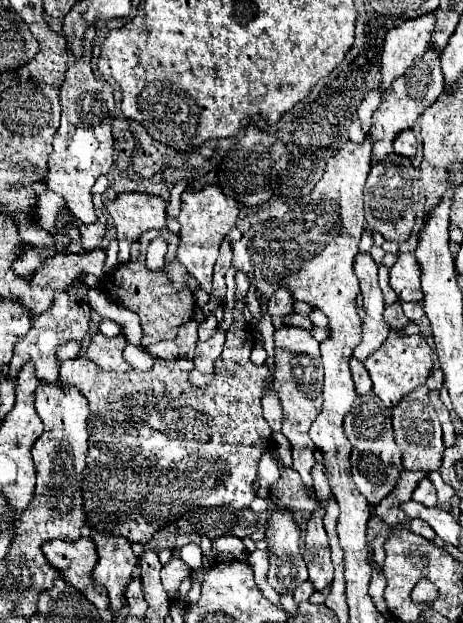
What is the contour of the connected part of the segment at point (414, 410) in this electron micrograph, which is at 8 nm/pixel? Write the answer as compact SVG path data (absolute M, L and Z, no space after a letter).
M418 387L398 407L392 409L392 423L394 423L394 437L396 443L404 455L404 467L408 471L420 471L424 475L430 475L432 471L438 471L444 457L444 441L442 431L438 423L438 415L428 399L428 387Z

